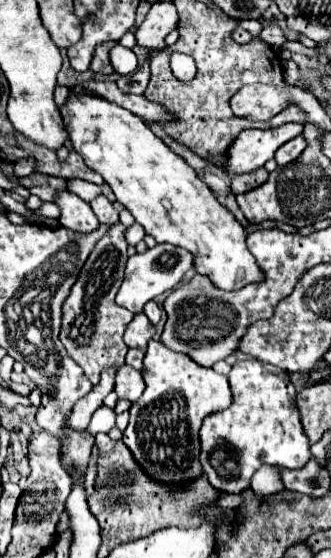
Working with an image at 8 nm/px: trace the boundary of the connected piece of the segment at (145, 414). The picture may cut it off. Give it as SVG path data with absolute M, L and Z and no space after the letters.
M151 341L143 361L143 379L147 389L131 405L129 425L123 431L123 443L135 455L135 461L153 477L165 483L187 483L195 479L203 469L199 463L199 427L201 421L215 411L227 409L231 405L231 389L225 375L217 375L209 367L199 367L189 355L175 353L169 347L163 347L159 341Z

